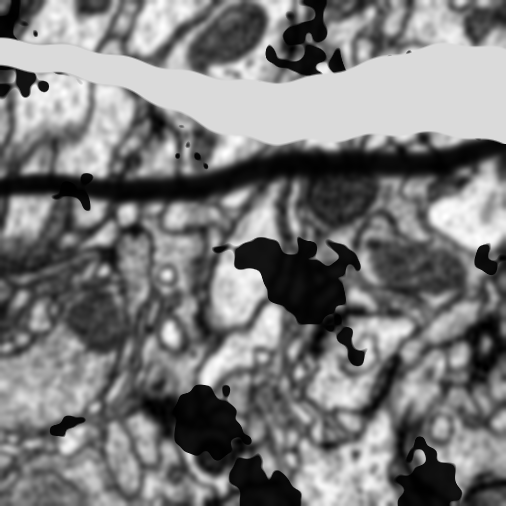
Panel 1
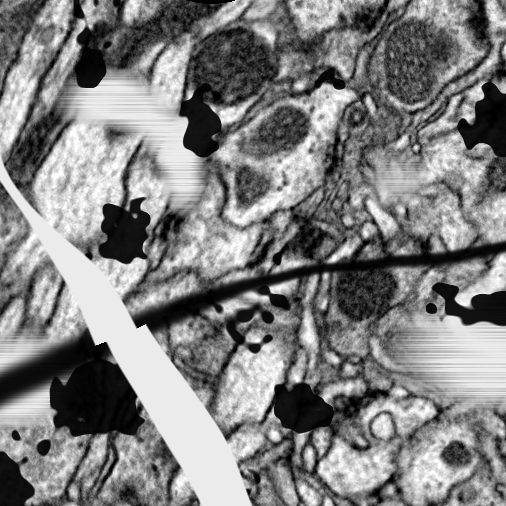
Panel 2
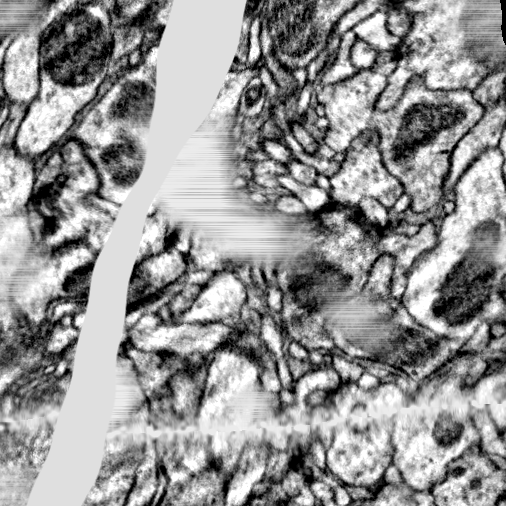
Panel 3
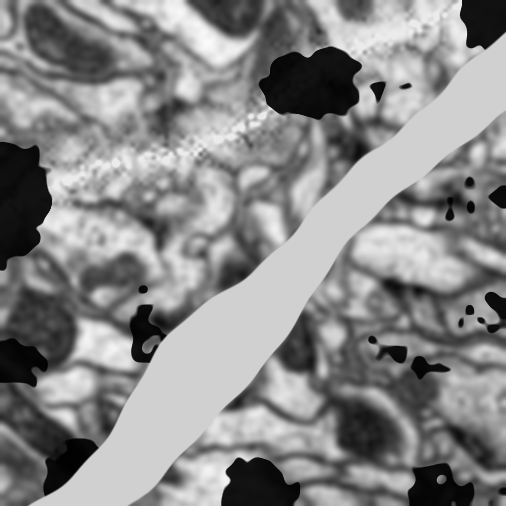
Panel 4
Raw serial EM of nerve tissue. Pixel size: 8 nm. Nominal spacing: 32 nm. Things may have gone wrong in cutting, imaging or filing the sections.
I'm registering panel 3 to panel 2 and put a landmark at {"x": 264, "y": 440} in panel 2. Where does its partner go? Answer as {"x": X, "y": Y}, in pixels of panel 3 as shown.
{"x": 271, "y": 452}

